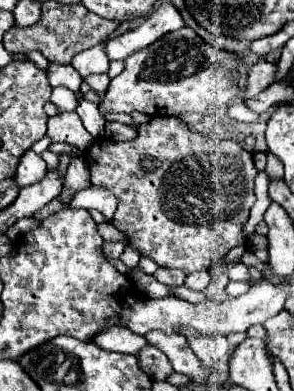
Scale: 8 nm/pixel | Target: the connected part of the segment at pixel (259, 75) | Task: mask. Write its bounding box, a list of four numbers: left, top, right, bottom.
[248,59,278,95]

